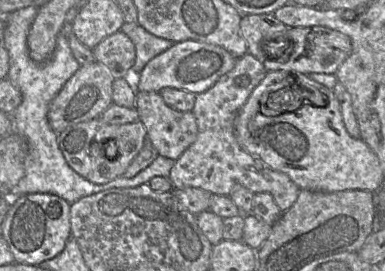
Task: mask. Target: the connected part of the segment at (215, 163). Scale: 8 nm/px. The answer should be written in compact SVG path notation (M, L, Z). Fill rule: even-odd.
M253 55L238 58L234 68L222 76L207 91L195 94L192 110L198 125L198 135L183 154L175 160L169 175L173 188L201 188L211 194L227 196L236 185L246 187L254 194L270 193L281 211L290 209L296 202L300 187L288 175L276 171L247 152L238 142L234 120L253 90L265 78L267 70Z

